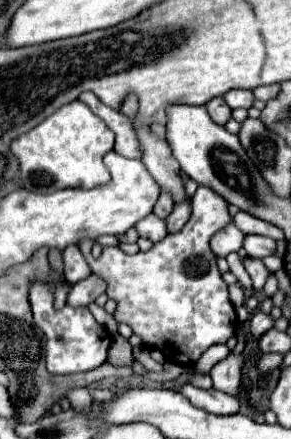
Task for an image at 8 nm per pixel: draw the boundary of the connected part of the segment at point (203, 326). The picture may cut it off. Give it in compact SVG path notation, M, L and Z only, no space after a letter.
M199 187L195 195L191 197L193 213L191 219L185 223L185 227L177 233L167 235L163 241L155 243L149 251L139 251L135 255L123 253L119 247L103 247L101 257L91 257L91 241L83 241L79 245L81 253L85 255L91 271L99 275L107 283L107 297L117 303L115 319L119 323L127 323L135 335L143 339L143 345L151 349L159 349L169 361L179 365L193 365L197 359L217 343L227 343L229 337L235 335L237 329L237 315L229 301L227 283L223 281L219 269L217 269L217 257L209 247L209 237L217 233L223 225L231 221L227 203L207 187Z

